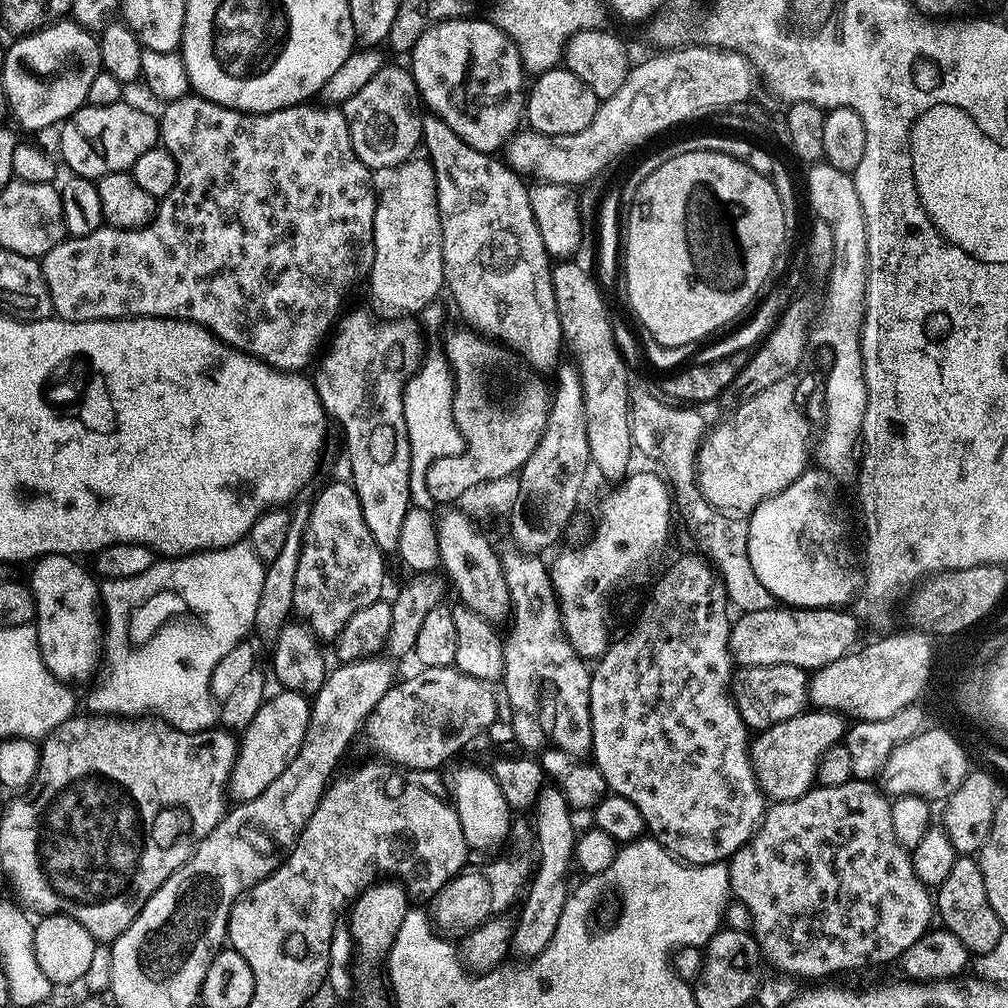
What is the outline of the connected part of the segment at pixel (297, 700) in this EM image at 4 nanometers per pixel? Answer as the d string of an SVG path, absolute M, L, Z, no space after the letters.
M287 690L278 692L277 696L269 695L264 700L261 708L254 715L254 720L250 722L248 728L239 737L236 761L230 777L230 796L232 790L233 801L243 802L258 798L258 794L262 794L262 790L266 790L266 786L270 786L270 782L274 782L274 778L278 778L278 774L282 774L282 770L286 770L286 766L290 766L290 762L296 757L302 746L309 720L309 701L298 692Z

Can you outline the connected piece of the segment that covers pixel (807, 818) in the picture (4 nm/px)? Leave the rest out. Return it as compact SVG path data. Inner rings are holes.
M850 779L834 794L814 794L811 790L797 800L781 800L773 803L764 813L753 837L743 844L730 857L728 864L728 883L730 892L739 903L748 908L752 915L751 935L755 936L756 944L760 947L761 957L769 960L780 972L789 972L792 976L809 976L816 982L819 976L828 976L831 972L844 972L847 968L864 968L867 964L884 964L887 960L899 961L914 942L924 937L929 931L931 920L934 920L934 896L921 882L918 874L914 874L914 866L909 849L903 848L894 834L894 824L891 822L891 808L889 797L875 783Z

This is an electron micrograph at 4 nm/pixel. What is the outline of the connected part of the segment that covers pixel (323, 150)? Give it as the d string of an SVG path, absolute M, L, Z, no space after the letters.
M187 94L177 100L165 103L163 105L164 113L159 113L158 123L160 125L160 140L163 147L168 149L168 152L176 160L176 169L178 170L178 178L174 190L170 190L168 196L163 197L159 201L156 209L156 214L153 217L151 224L145 228L109 228L101 226L94 230L93 233L85 236L73 236L65 238L58 246L54 246L54 250L50 250L40 260L40 269L46 278L46 286L50 290L50 298L52 299L53 313L59 319L69 320L70 322L90 322L91 320L123 320L130 316L170 316L178 320L193 320L195 324L203 324L211 332L215 333L220 340L225 340L231 344L233 348L239 348L241 351L249 353L267 364L271 364L274 368L279 368L285 371L304 370L304 367L312 360L312 355L316 352L316 347L320 343L325 343L326 337L333 331L334 325L337 323L338 317L341 315L340 303L344 300L344 295L359 282L365 279L366 270L370 269L375 258L375 236L374 222L375 210L377 204L378 192L372 188L373 173L365 164L358 158L358 154L354 154L354 146L350 138L350 130L348 123L344 117L343 111L336 106L319 106L320 108L308 108L312 106L297 106L295 108L280 108L277 112L266 112L257 114L254 112L240 112L236 108L227 108L221 104L215 104L209 100L204 100L195 94Z

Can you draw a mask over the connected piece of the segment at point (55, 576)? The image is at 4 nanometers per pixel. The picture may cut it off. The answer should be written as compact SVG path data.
M71 555L41 556L35 561L36 569L32 572L30 587L36 599L36 618L34 627L36 637L40 643L40 653L46 666L60 680L88 680L96 667L101 667L102 653L106 648L106 620L102 615L102 601L100 599L100 584L91 571L88 572L79 564L79 559Z

